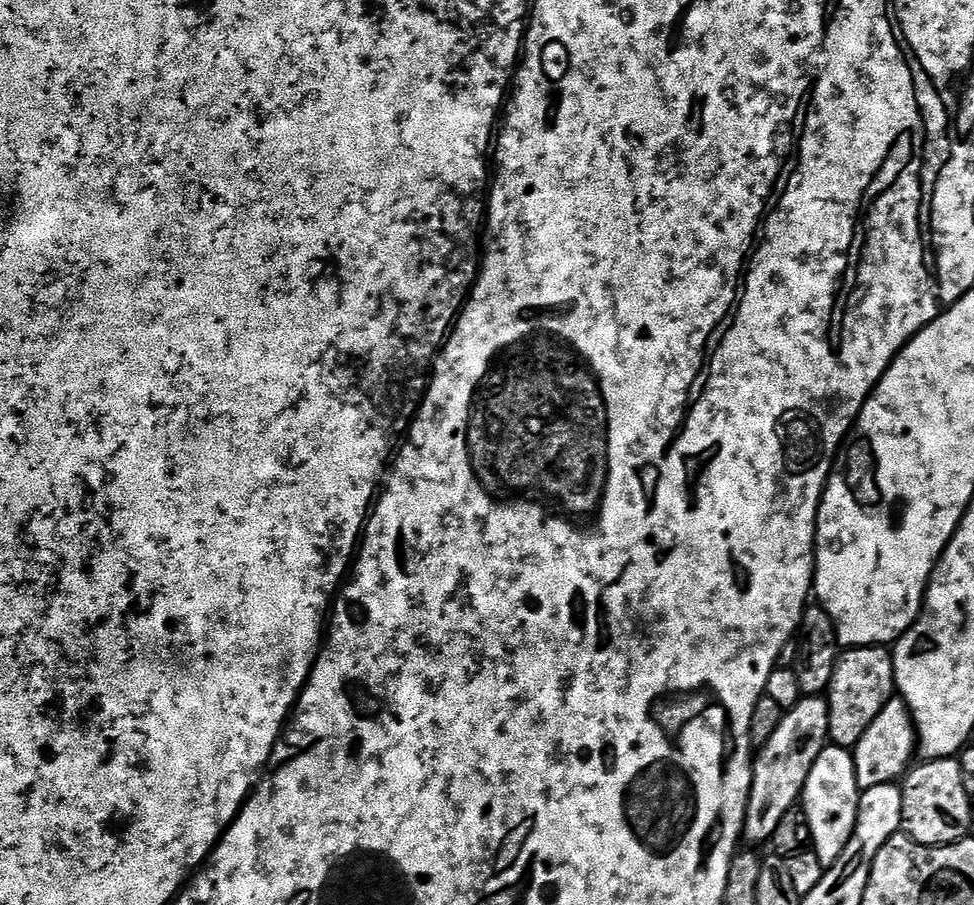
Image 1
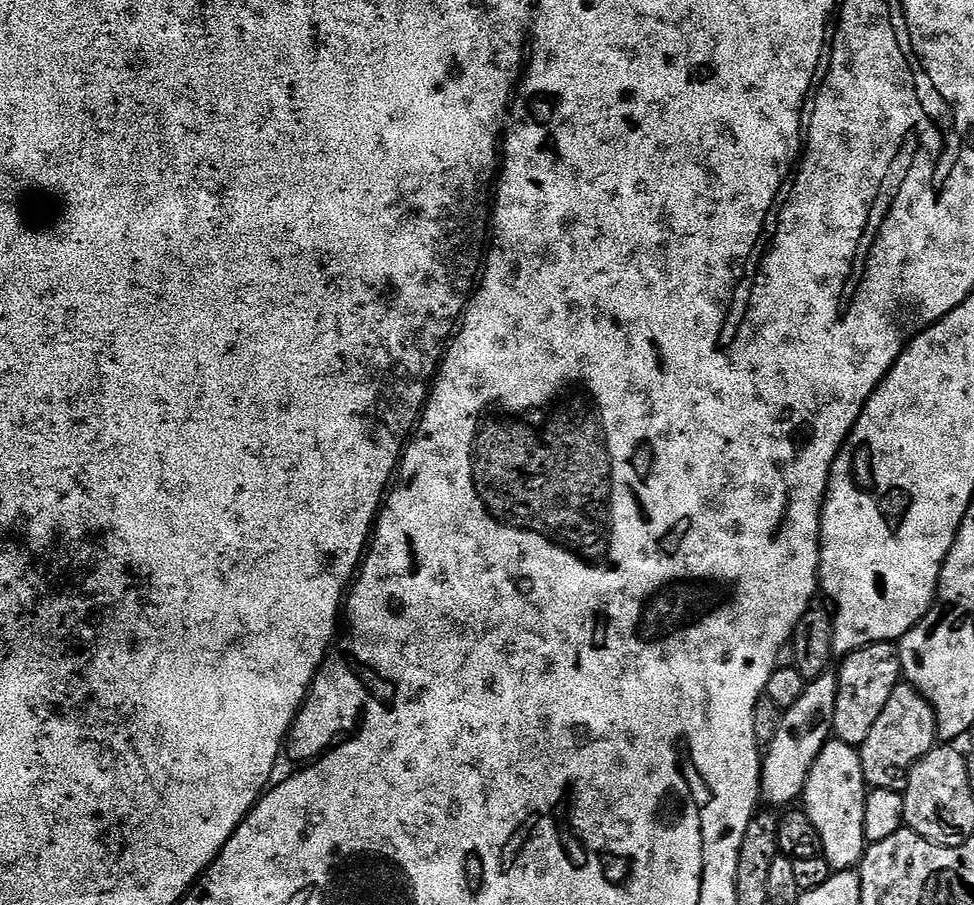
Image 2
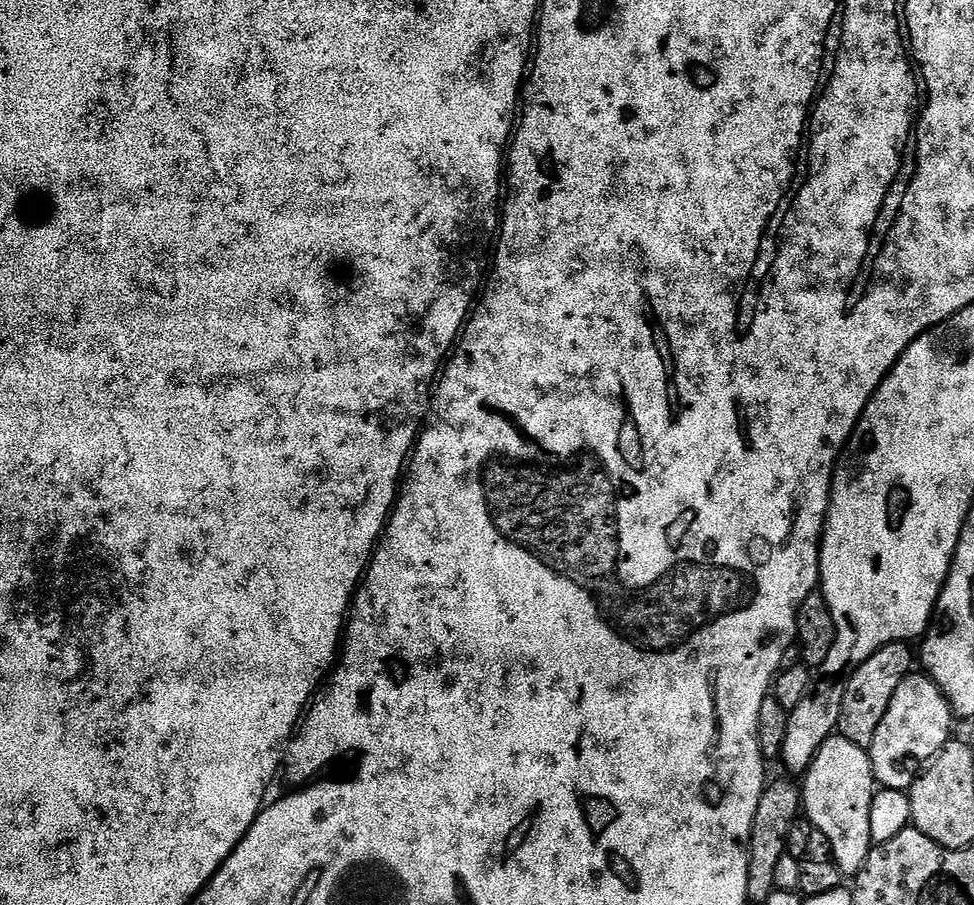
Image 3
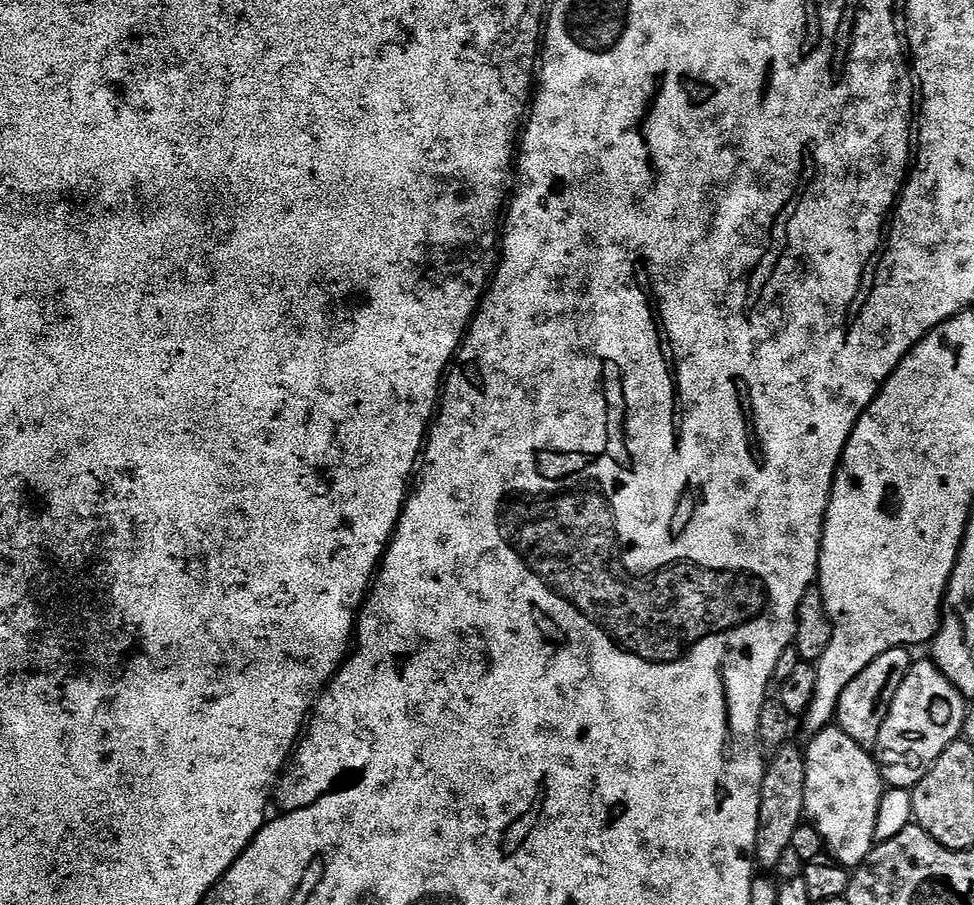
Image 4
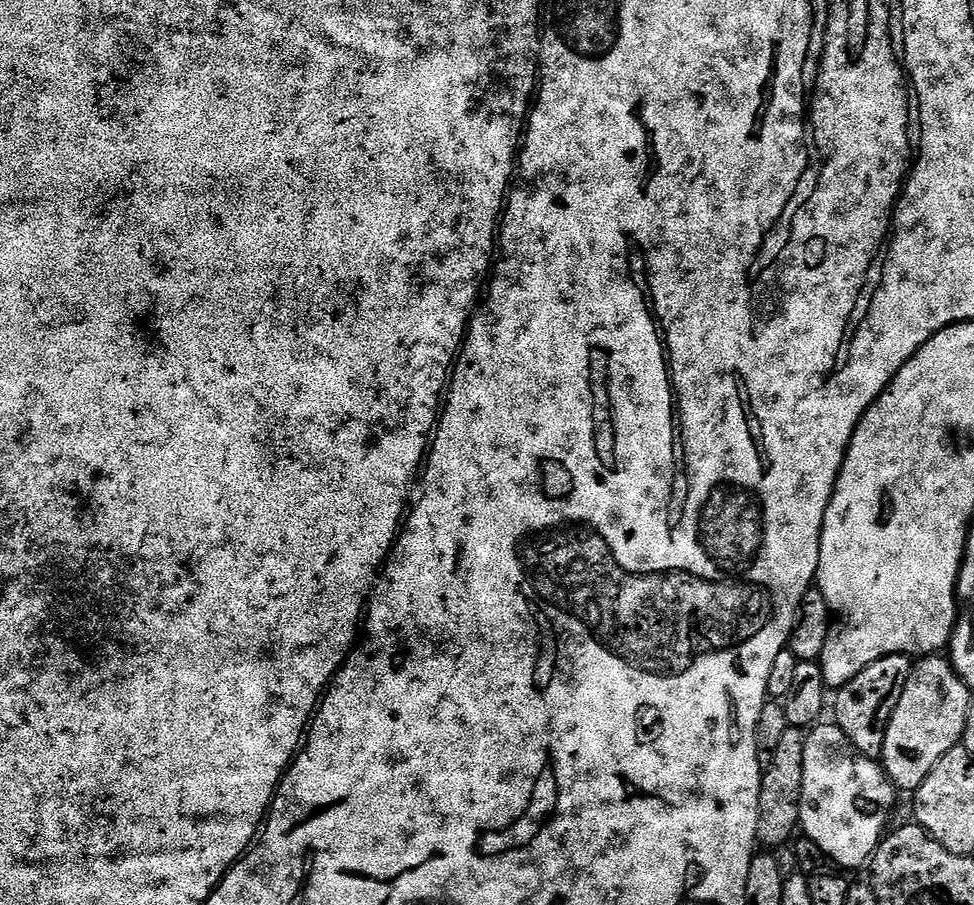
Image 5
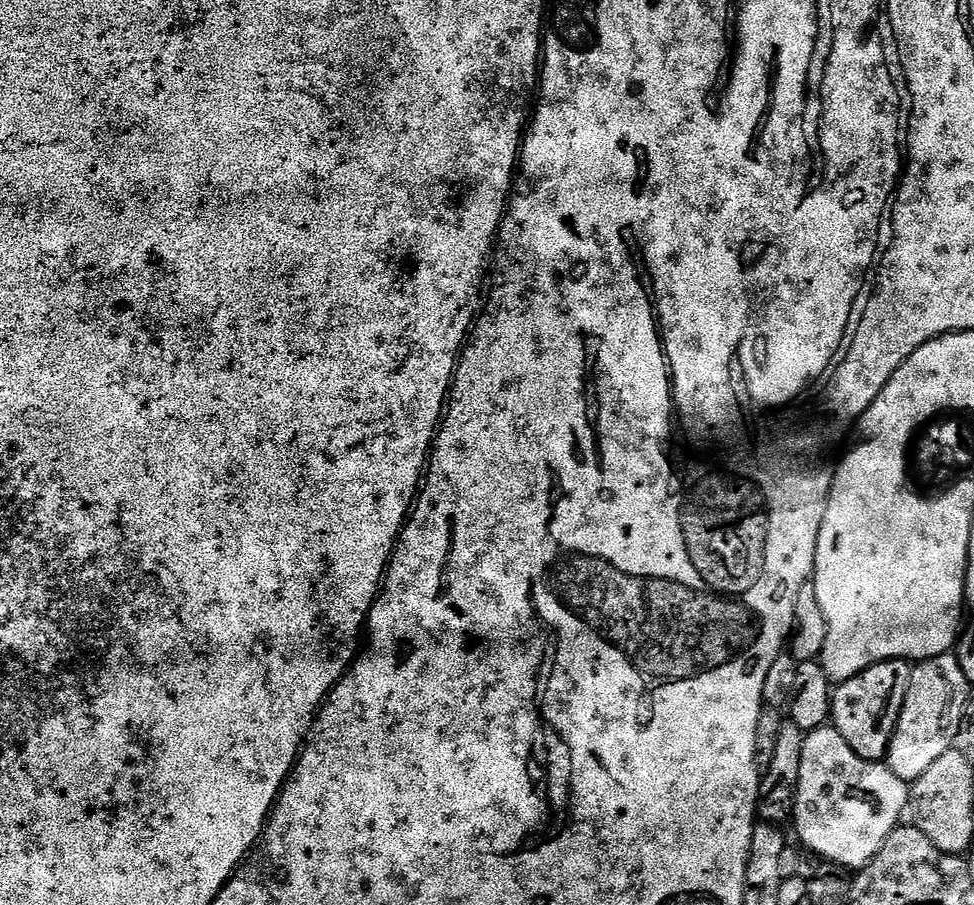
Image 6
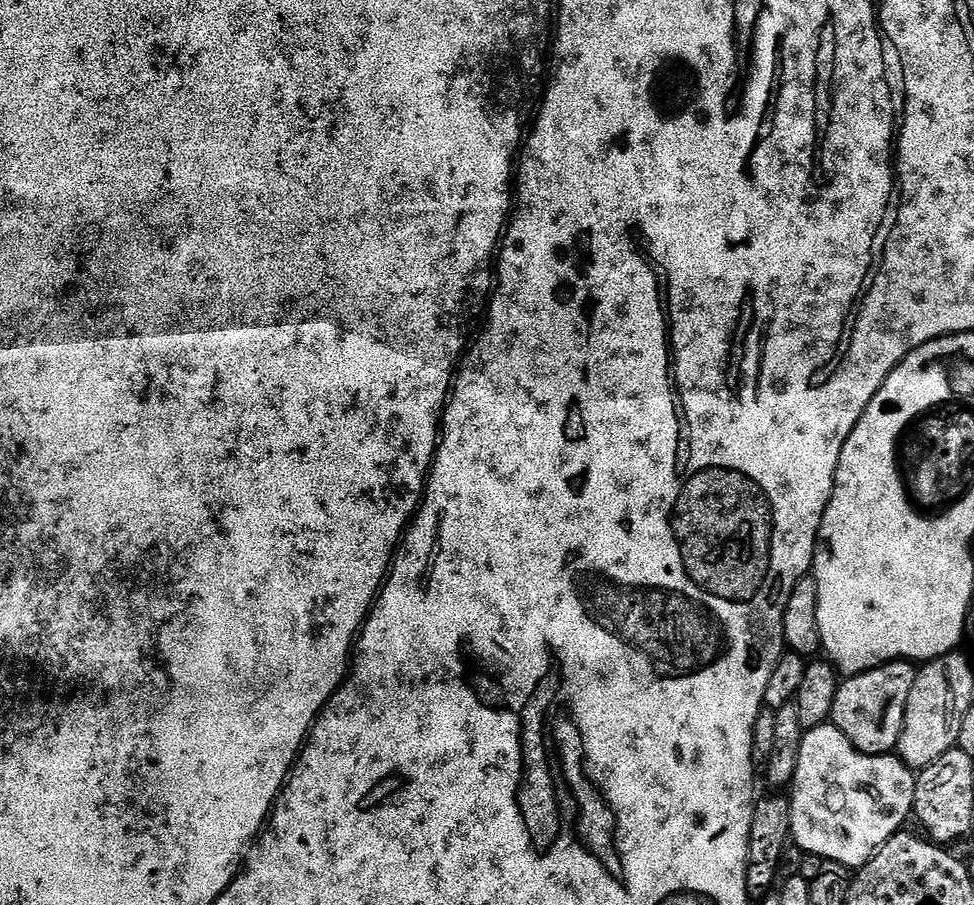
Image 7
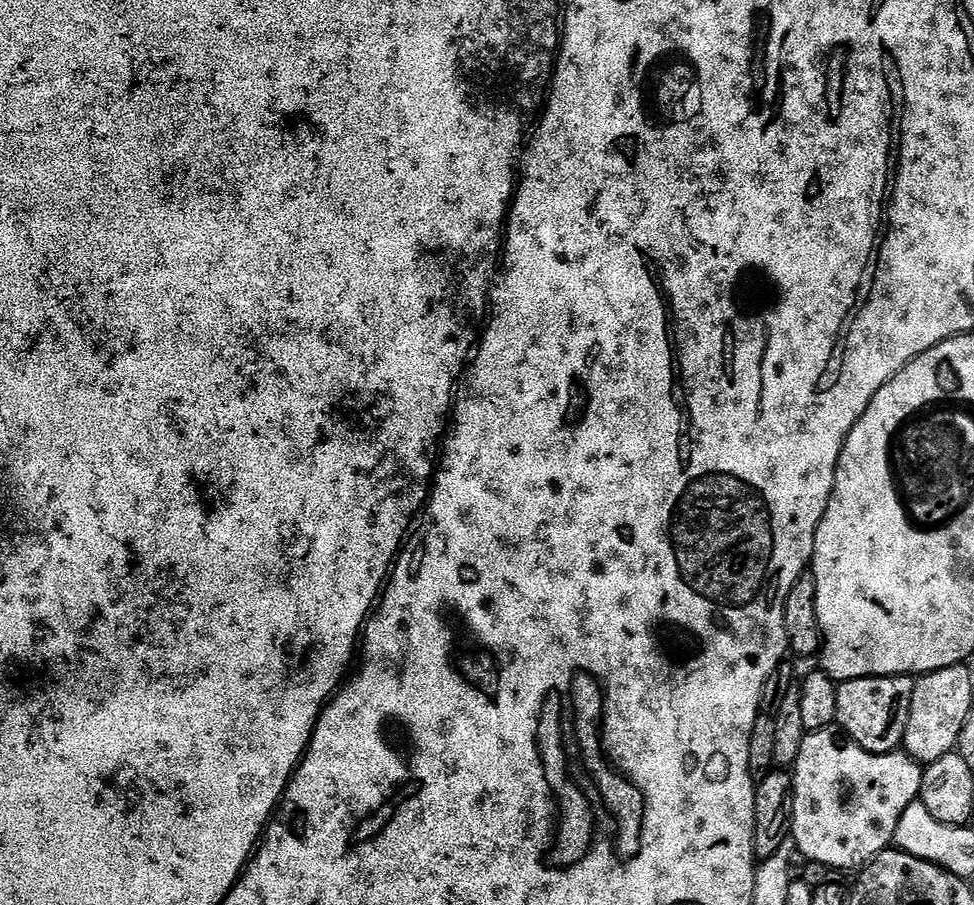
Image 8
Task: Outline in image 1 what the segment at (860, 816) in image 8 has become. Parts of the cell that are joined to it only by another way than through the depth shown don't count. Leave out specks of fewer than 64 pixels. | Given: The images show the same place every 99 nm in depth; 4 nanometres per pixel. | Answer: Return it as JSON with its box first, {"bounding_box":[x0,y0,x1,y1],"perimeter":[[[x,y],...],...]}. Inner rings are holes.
{"bounding_box":[802,746,861,868],"perimeter":[[[835,746],[823,748],[804,783],[802,807],[810,822],[811,851],[818,854],[818,862],[822,862],[824,868],[838,862],[842,850],[846,850],[846,842],[850,842],[854,834],[861,791],[854,774],[852,752]]]}

